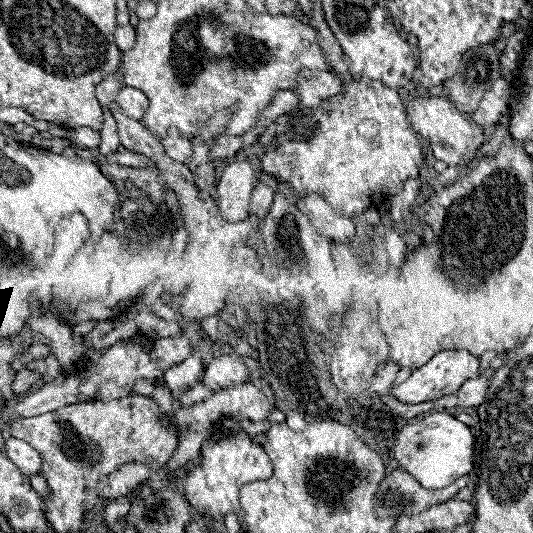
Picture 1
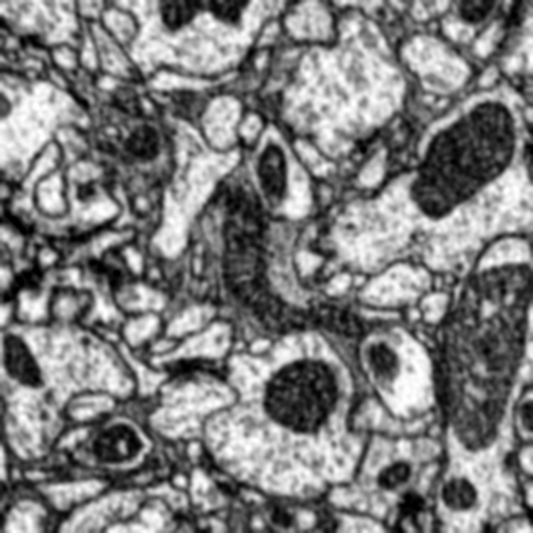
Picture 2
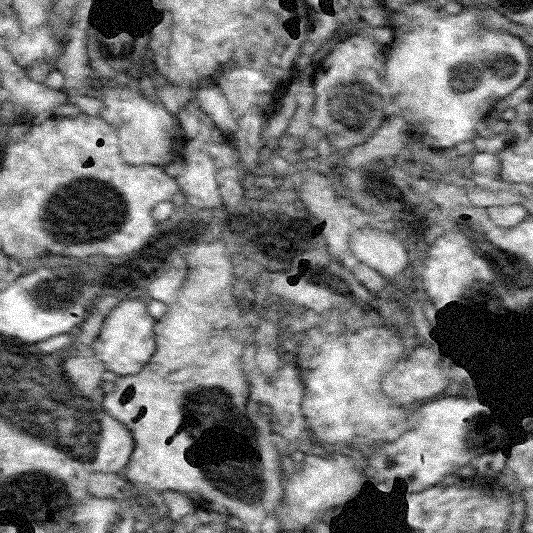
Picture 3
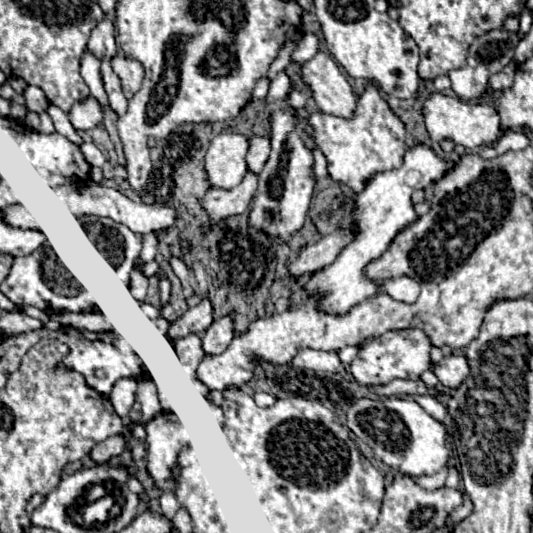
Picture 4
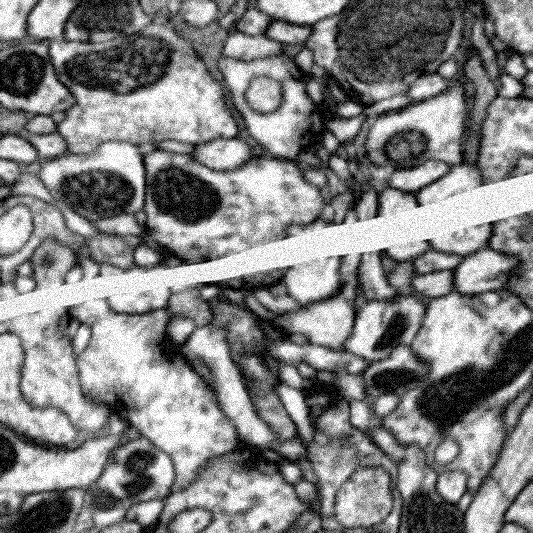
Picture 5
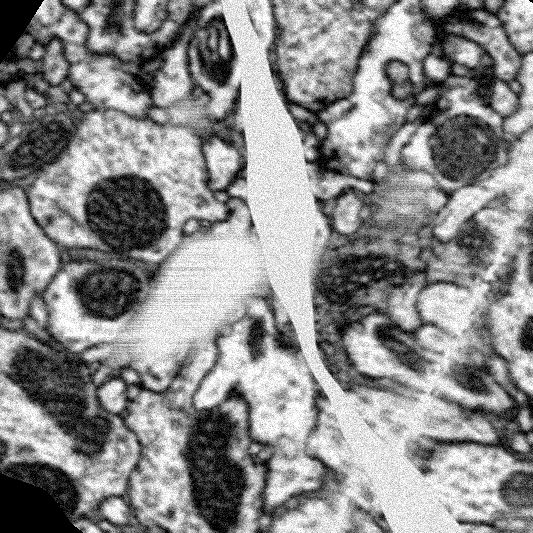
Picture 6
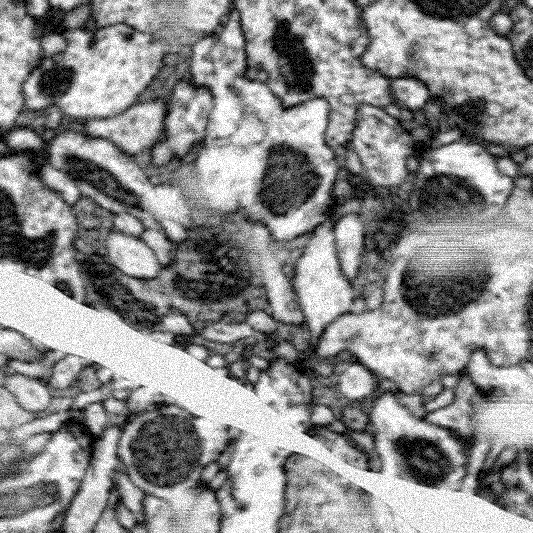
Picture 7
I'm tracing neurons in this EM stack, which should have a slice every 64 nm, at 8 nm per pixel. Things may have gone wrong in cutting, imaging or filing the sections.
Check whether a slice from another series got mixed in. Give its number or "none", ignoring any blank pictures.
5

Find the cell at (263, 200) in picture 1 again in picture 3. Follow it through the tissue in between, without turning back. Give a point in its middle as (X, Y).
(370, 280)

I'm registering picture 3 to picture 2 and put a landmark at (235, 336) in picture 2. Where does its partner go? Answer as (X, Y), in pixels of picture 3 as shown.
(191, 197)

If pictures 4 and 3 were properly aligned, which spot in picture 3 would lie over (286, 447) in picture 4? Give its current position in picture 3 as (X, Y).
(100, 198)

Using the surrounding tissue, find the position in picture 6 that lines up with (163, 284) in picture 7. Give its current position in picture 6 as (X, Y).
(425, 282)

